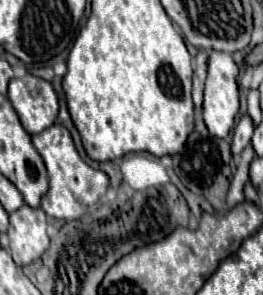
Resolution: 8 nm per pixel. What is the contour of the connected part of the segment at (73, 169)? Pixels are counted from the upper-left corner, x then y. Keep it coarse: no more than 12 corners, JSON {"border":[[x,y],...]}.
{"border":[[61,124],[31,136],[49,190],[41,208],[77,220],[109,188]]}

